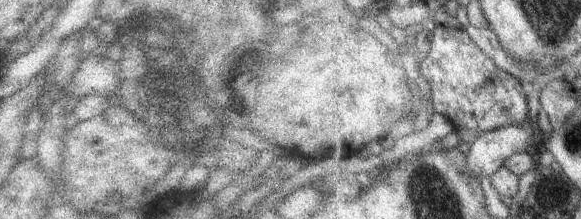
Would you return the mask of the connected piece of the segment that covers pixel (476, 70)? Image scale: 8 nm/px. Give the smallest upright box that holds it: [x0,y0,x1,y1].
[421,23,529,135]

